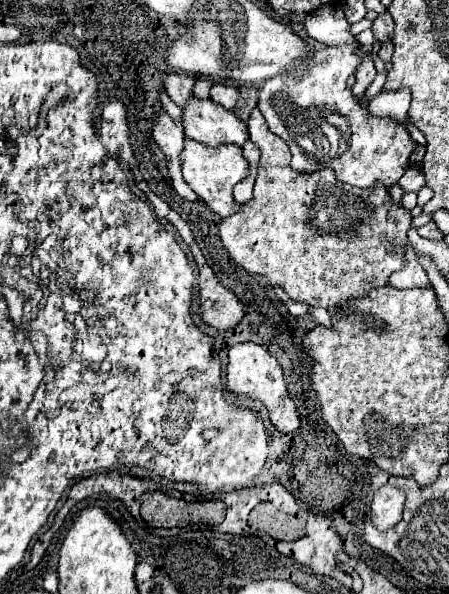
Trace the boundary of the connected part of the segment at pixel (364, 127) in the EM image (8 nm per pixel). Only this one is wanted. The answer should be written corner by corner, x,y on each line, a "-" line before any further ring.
329,46
317,50
317,56
313,56
311,72
305,74
299,80
293,80
291,76
279,76
273,80
267,80
259,94
259,110
267,120
267,126
273,134
283,138
287,146
291,148
291,166
299,172
309,170
321,170
321,168
333,168
337,178
341,182
369,188
375,180
383,182
385,186
391,186
397,182
407,166
409,156
415,150
415,140
407,132
403,124
399,124
395,118
377,118
371,116
365,106
359,104
359,100
353,96
351,88
347,86
347,76
351,76
359,66
359,58
355,56
353,46

